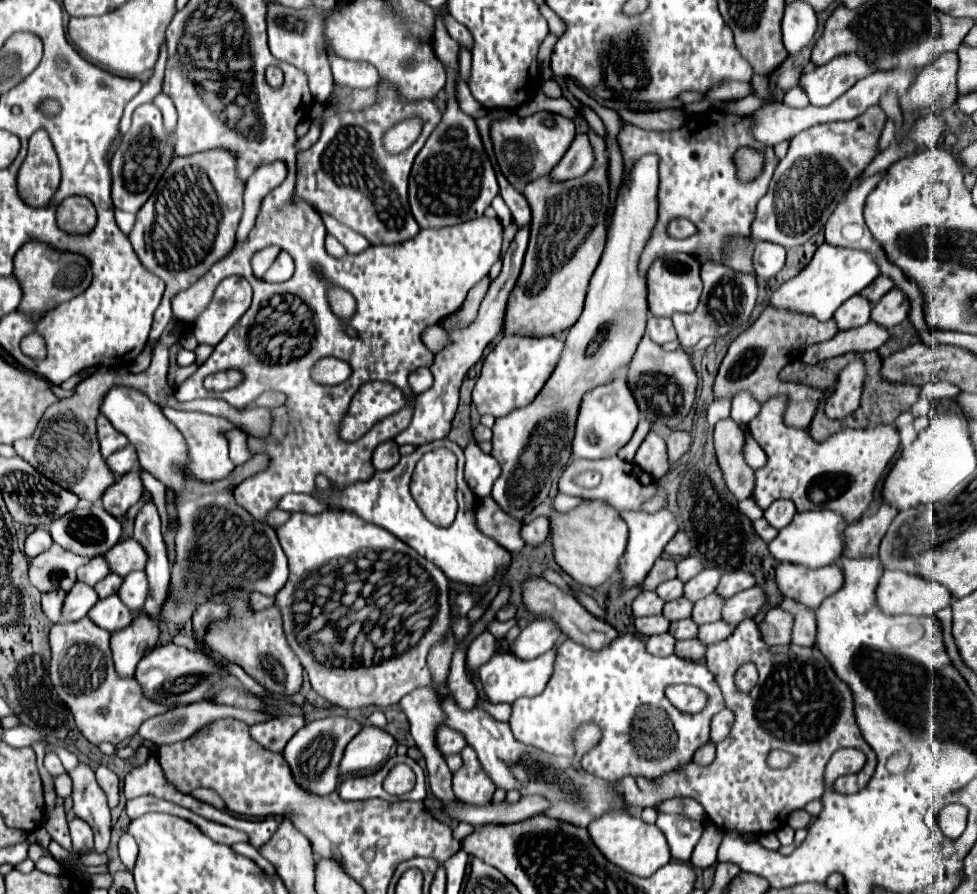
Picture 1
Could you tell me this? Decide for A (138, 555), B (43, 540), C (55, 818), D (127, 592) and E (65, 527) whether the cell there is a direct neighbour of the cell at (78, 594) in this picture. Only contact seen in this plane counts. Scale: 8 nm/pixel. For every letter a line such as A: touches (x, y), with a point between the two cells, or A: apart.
A: apart
B: apart
C: apart
D: apart
E: apart

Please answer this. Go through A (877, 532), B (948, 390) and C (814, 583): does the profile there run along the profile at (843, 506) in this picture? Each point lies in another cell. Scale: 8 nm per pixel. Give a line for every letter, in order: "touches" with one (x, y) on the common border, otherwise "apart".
A: touches (859, 518)
B: touches (927, 397)
C: apart

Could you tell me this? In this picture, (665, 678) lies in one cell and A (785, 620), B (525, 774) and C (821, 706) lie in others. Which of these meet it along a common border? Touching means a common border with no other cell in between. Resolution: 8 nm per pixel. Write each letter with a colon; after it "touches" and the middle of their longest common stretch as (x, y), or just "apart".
A: apart
B: touches (536, 747)
C: touches (651, 778)

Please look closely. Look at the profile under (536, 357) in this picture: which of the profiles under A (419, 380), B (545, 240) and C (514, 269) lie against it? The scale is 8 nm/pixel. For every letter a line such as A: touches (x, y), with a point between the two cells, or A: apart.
A: apart
B: touches (521, 334)
C: touches (497, 339)

